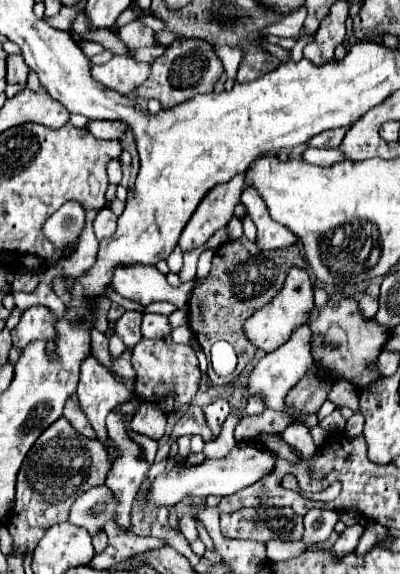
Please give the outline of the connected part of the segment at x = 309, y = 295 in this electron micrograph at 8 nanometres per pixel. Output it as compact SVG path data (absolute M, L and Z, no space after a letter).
M292 266L288 270L282 290L264 308L260 308L254 316L246 320L244 332L250 338L250 342L254 342L260 350L272 352L280 348L290 338L290 334L308 320L308 312L312 312L312 308L314 308L314 288L310 274L300 266Z

